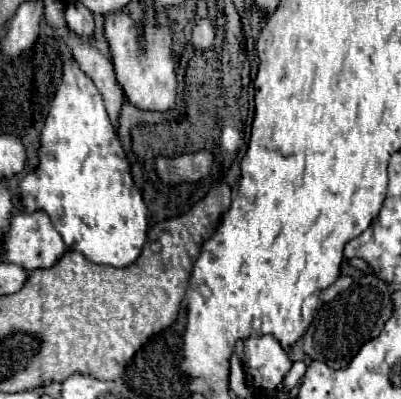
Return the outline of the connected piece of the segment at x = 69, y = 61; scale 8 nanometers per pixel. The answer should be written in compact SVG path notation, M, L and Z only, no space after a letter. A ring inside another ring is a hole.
M63 56L61 84L57 86L57 92L53 96L39 140L39 166L33 172L25 174L19 182L19 202L25 212L47 212L65 246L69 250L81 252L85 258L89 258L89 262L109 264L115 268L133 264L147 240L147 206L131 178L129 160L111 126L103 98L93 80L77 66L75 58Z

